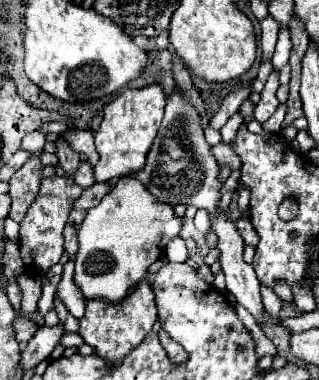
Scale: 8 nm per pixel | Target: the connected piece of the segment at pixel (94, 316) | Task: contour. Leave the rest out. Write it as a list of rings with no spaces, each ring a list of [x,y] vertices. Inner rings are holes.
[[[140,281],[140,285],[118,303],[110,303],[106,299],[90,299],[86,303],[86,313],[80,319],[80,335],[88,345],[96,349],[96,355],[106,359],[108,363],[122,361],[128,351],[132,351],[142,339],[152,331],[156,323],[156,303],[154,303],[154,289],[148,281]]]

